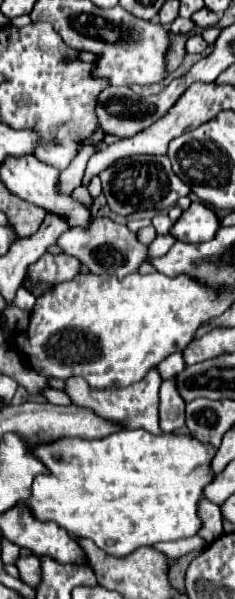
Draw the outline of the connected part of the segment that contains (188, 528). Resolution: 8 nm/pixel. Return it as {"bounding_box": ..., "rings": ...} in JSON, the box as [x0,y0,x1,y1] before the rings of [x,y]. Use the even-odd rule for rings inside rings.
{"bounding_box":[24,429,216,557],"rings":[[[124,429],[120,433],[112,433],[104,439],[58,439],[52,445],[40,445],[36,447],[36,457],[50,469],[50,475],[38,475],[31,485],[31,496],[28,501],[24,501],[24,505],[32,507],[34,517],[38,517],[40,521],[54,521],[60,527],[64,527],[72,537],[88,537],[92,539],[102,551],[106,551],[112,557],[124,557],[128,553],[132,553],[134,549],[142,547],[142,545],[154,545],[160,541],[176,541],[182,537],[192,537],[200,531],[202,527],[202,519],[198,517],[198,503],[204,499],[204,487],[216,477],[216,473],[210,467],[210,461],[214,457],[214,447],[210,443],[202,443],[192,435],[182,435],[182,433],[162,433],[162,435],[150,435],[144,429]],[[54,455],[60,455],[62,461],[54,461]]]}

